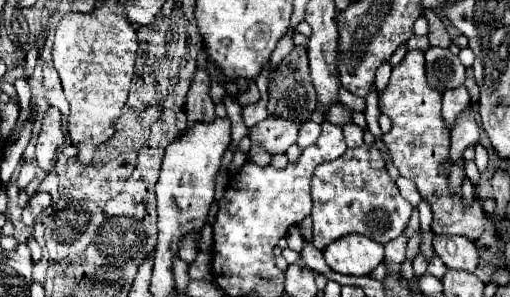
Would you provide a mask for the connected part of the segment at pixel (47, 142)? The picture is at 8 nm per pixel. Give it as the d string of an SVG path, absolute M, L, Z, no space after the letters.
M50 107L42 119L42 129L36 141L36 161L44 171L52 171L58 145L64 143L64 133L60 131L60 117L60 111L56 107Z

